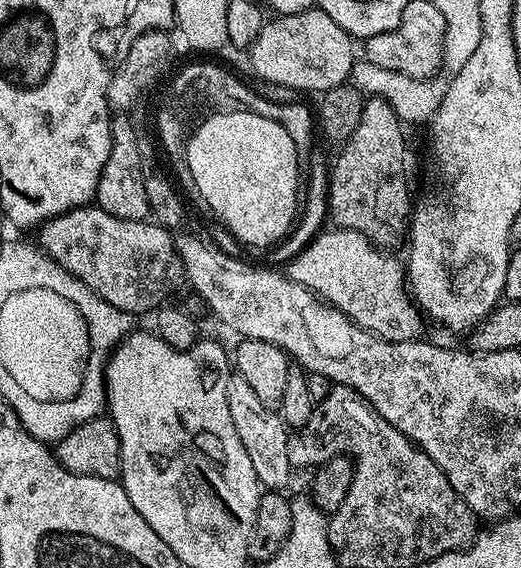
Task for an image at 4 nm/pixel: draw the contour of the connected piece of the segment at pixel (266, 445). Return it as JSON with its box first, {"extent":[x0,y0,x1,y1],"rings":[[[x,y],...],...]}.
{"extent":[225,372,292,491],"rings":[[[234,372],[225,381],[229,415],[232,416],[237,435],[240,436],[240,441],[244,444],[249,459],[252,460],[252,468],[256,468],[259,483],[267,491],[281,491],[282,485],[289,480],[290,473],[292,473],[286,451],[290,439],[286,423],[281,417],[275,416],[264,404],[260,404],[256,391],[245,382],[244,376]]]}

